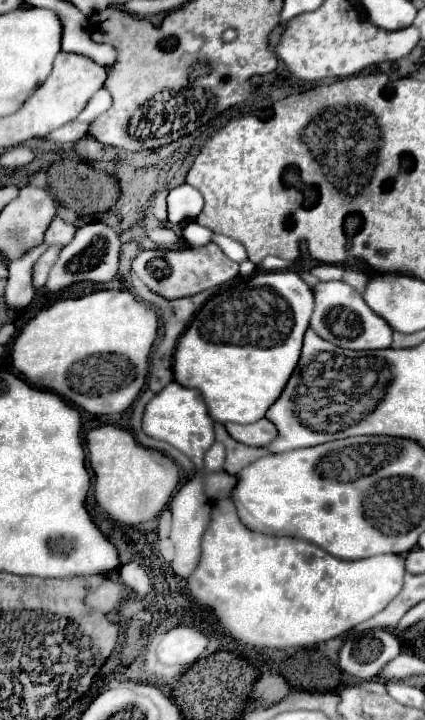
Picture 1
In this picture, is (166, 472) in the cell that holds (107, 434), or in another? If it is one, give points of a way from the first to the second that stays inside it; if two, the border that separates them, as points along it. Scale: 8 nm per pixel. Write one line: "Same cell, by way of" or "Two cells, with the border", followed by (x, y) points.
Same cell, by way of (134, 451)

